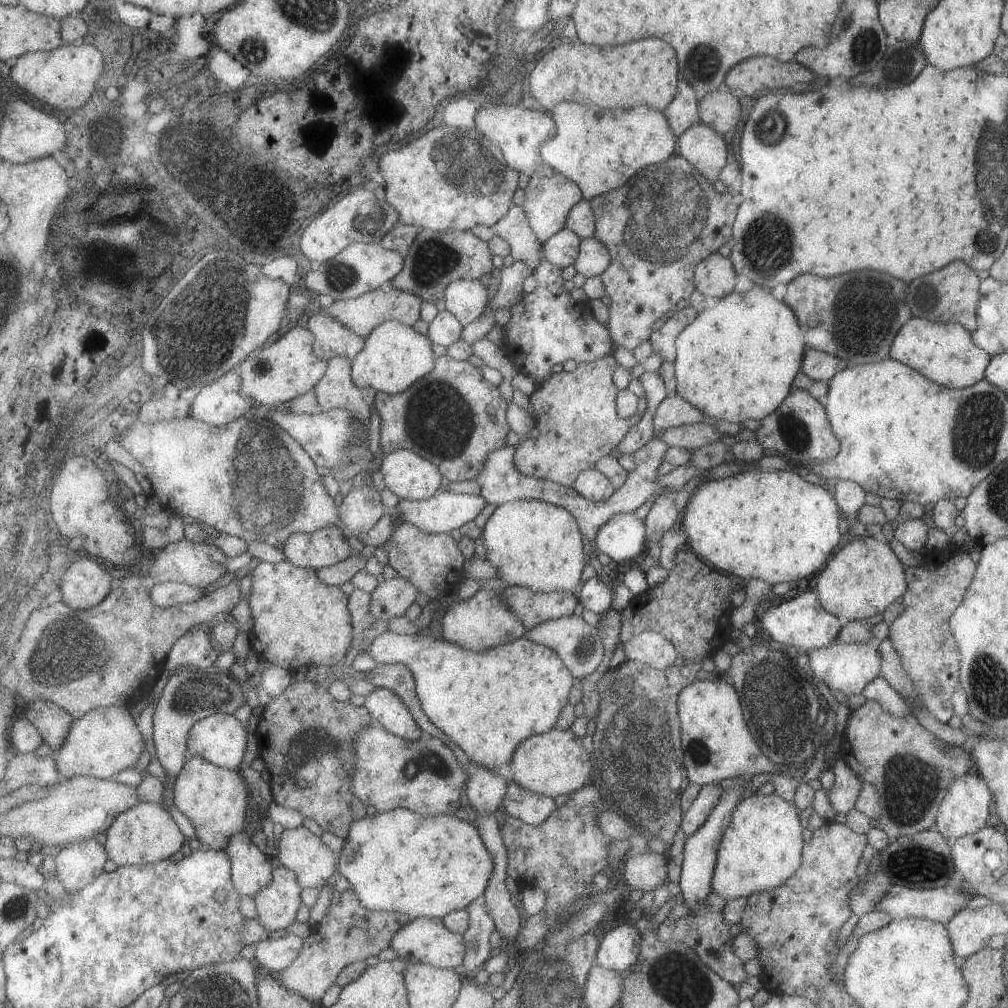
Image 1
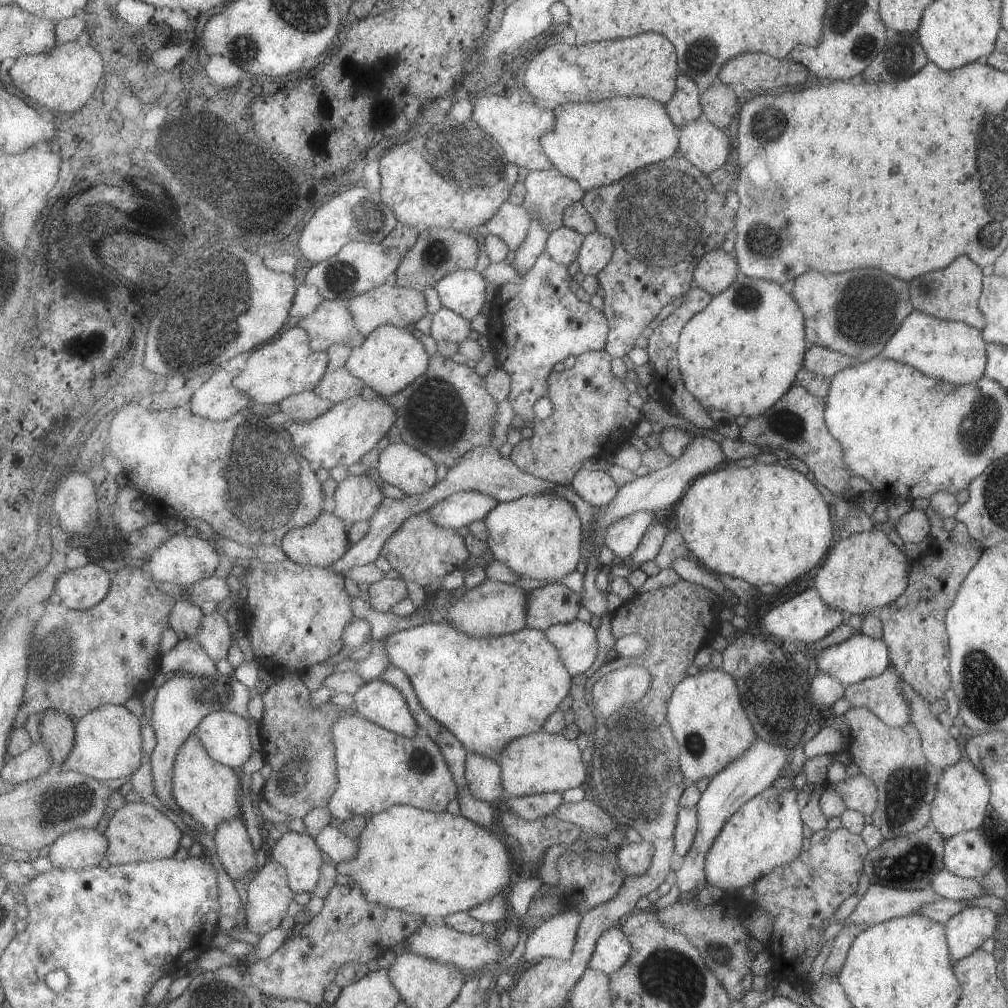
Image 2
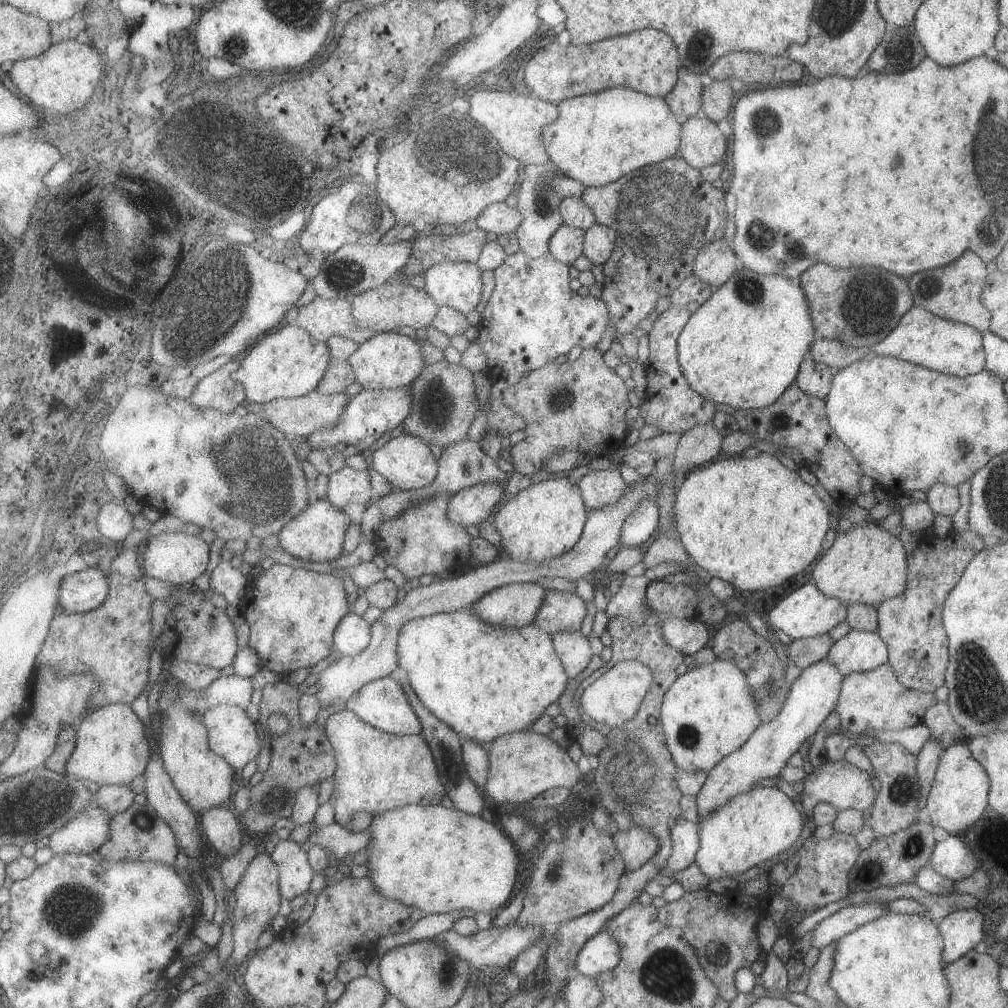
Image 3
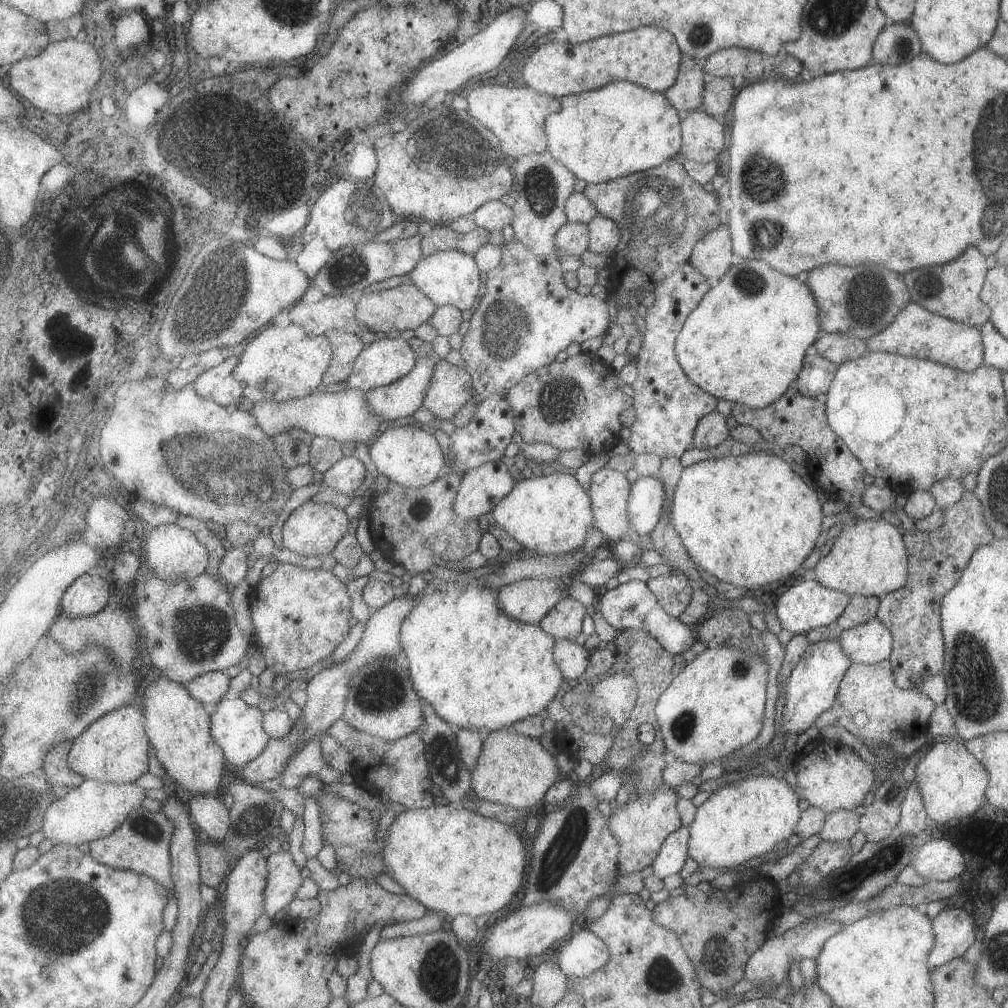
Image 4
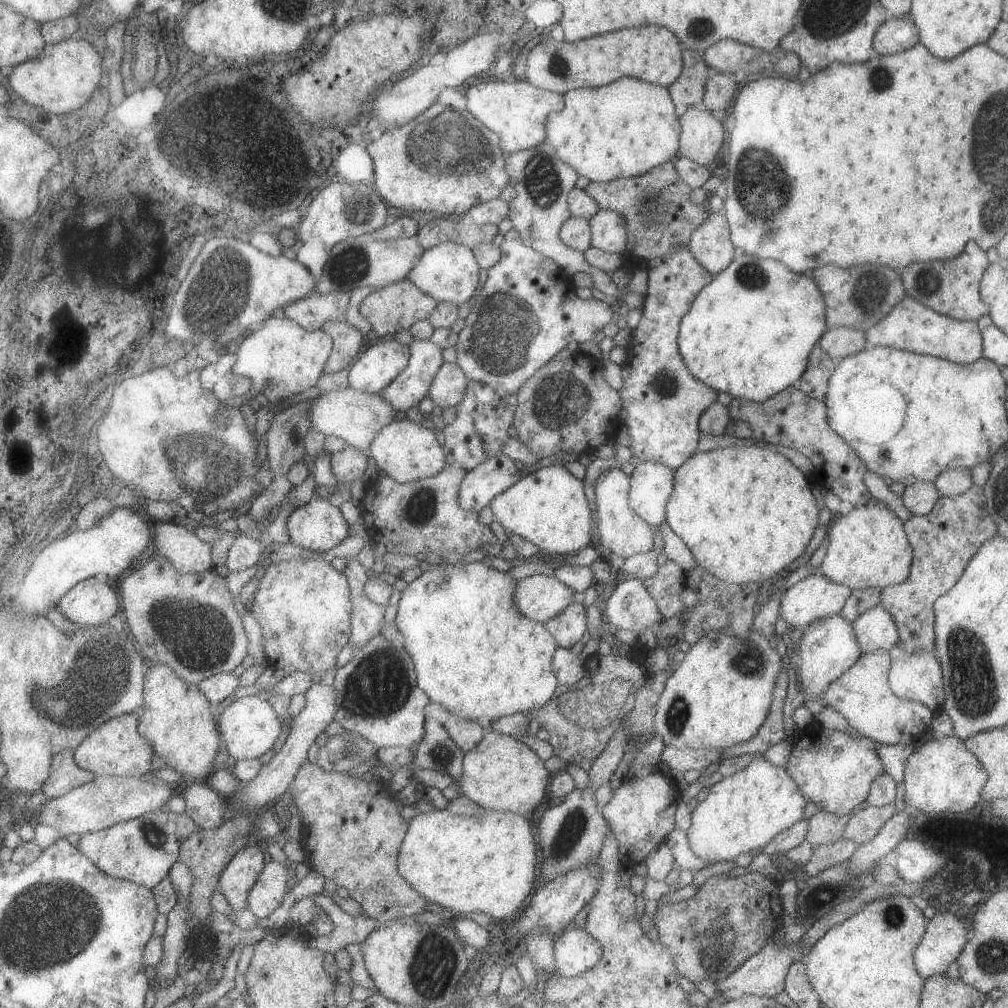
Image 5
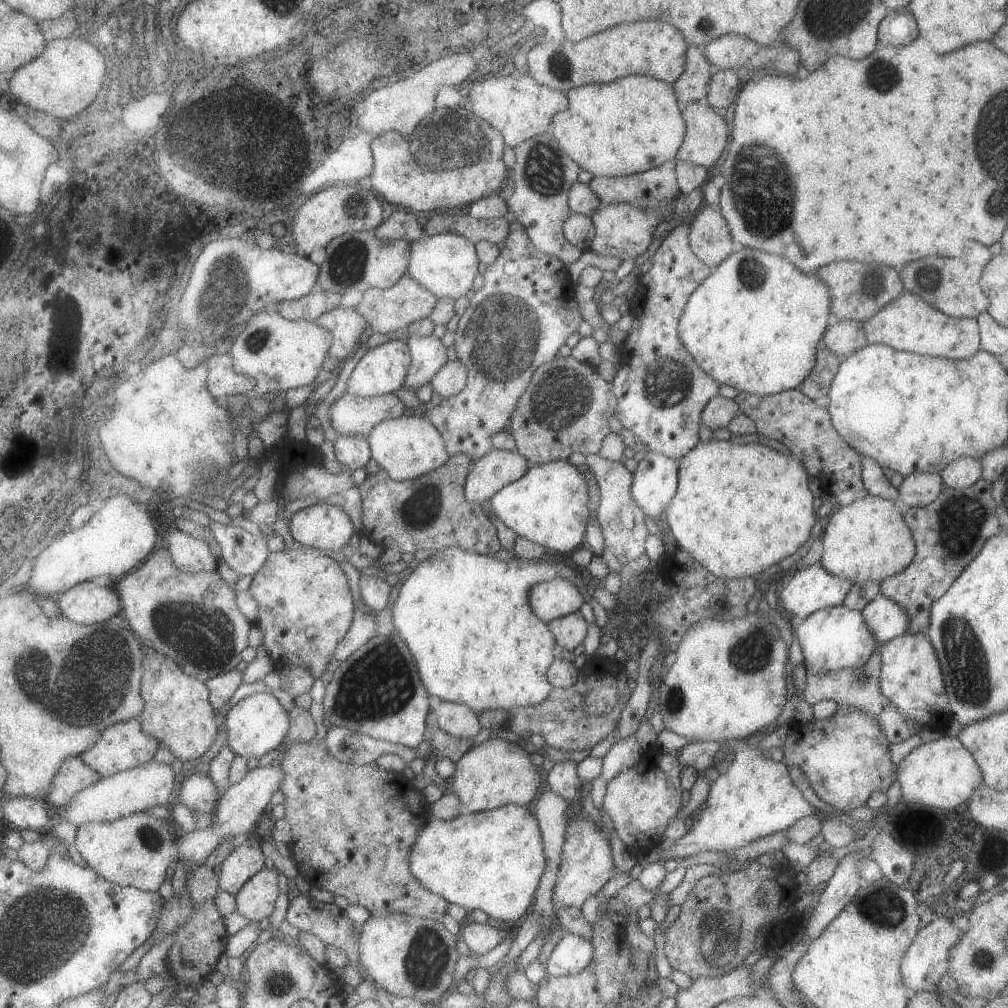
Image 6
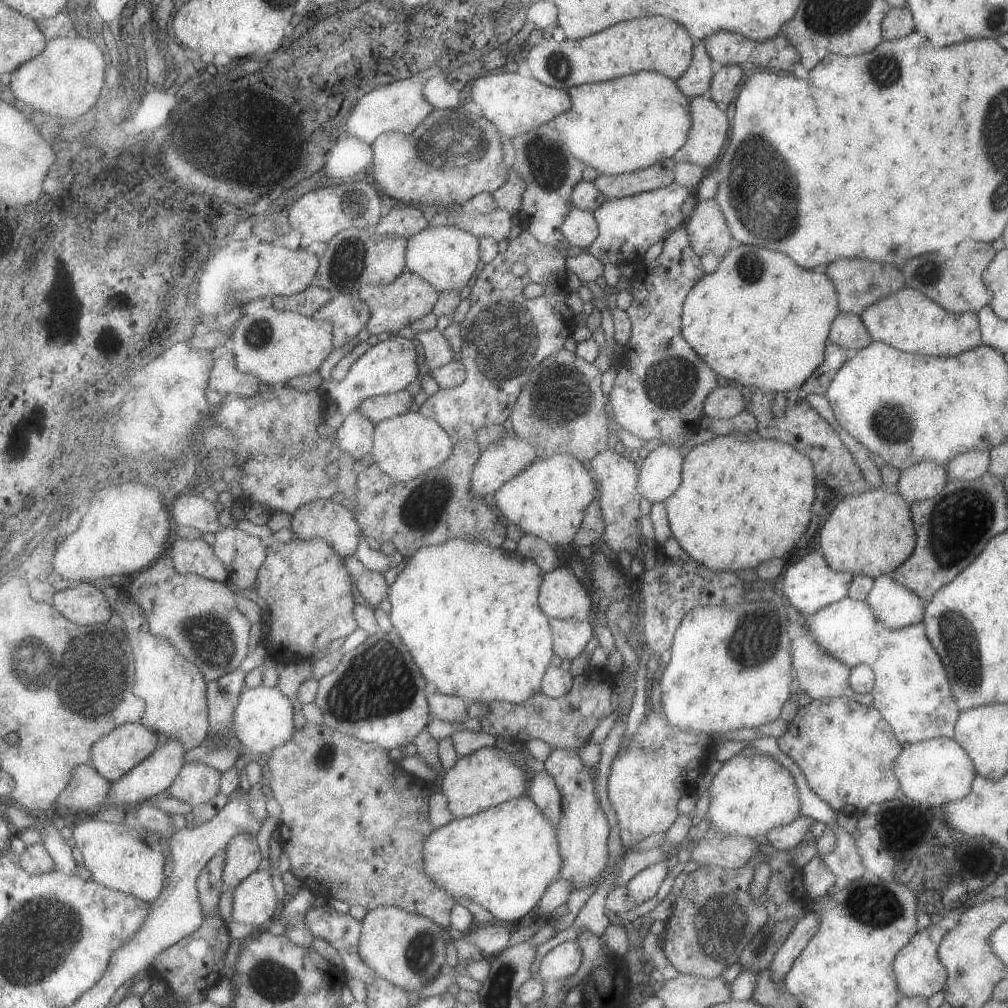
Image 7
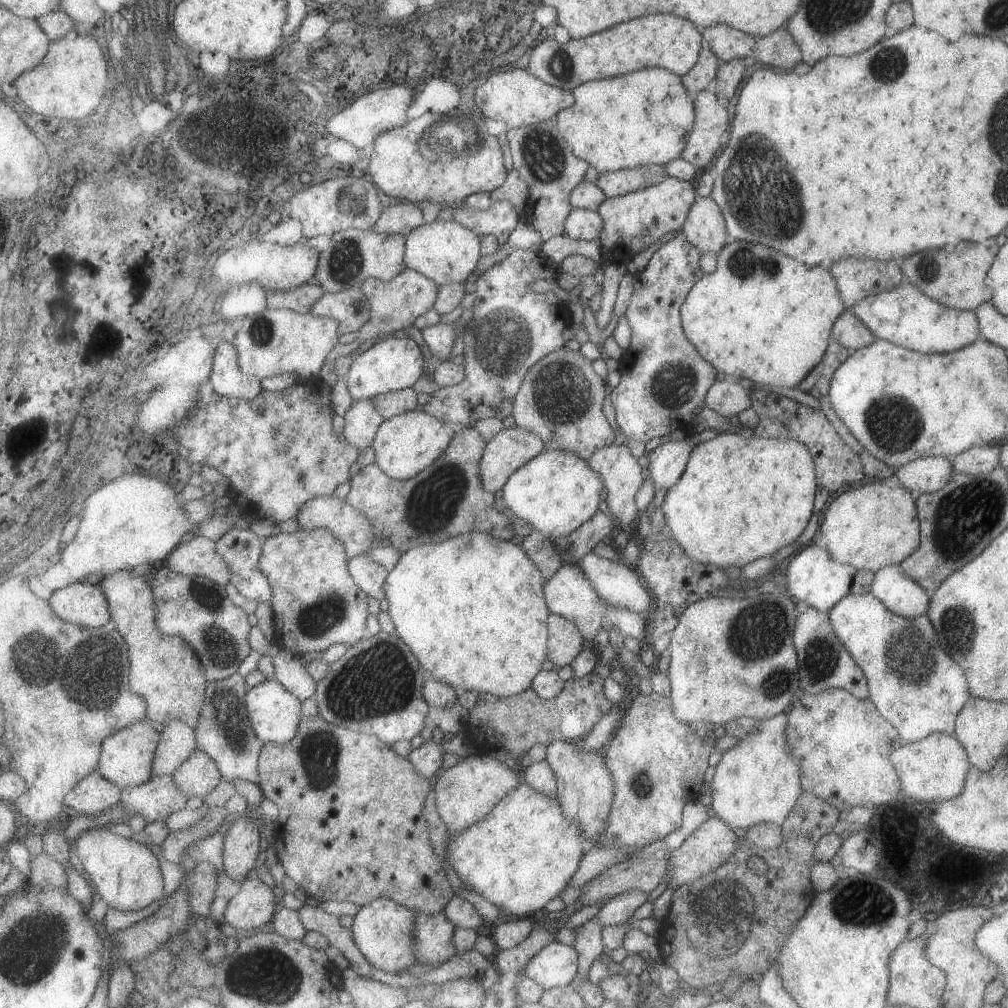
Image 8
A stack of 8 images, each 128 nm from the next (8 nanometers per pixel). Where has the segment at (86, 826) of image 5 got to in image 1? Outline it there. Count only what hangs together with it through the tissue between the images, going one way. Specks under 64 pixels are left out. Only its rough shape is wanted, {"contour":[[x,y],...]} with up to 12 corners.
{"contour":[[94,838],[57,851],[65,890],[87,888],[103,874],[108,851]]}

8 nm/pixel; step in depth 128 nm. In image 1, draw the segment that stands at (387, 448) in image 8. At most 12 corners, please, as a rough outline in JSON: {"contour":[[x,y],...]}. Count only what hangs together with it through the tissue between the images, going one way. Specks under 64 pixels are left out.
{"contour":[[413,450],[385,454],[380,469],[399,500],[441,492],[440,467]]}

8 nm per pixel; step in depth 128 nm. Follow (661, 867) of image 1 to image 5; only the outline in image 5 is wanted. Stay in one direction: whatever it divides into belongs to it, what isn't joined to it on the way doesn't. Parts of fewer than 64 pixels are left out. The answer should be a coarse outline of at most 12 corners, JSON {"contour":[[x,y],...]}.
{"contour":[[675,775],[624,777],[599,807],[624,866],[675,829]]}

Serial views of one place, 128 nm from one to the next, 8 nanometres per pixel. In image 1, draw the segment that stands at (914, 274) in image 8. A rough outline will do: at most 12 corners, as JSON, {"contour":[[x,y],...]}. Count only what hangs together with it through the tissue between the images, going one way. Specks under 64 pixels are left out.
{"contour":[[951,262],[909,284],[914,318],[977,329],[978,274]]}

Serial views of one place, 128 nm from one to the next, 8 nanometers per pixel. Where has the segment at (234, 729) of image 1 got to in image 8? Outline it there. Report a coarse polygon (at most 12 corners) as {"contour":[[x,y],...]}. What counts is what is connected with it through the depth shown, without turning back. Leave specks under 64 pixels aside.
{"contour":[[277,678],[248,689],[256,736],[284,745],[297,736],[302,700]]}

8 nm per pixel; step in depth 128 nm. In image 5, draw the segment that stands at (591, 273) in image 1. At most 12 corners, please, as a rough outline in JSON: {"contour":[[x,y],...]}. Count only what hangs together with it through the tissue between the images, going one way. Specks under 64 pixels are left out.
{"contour":[[600,209],[589,219],[591,246],[606,253],[625,249],[624,217]]}

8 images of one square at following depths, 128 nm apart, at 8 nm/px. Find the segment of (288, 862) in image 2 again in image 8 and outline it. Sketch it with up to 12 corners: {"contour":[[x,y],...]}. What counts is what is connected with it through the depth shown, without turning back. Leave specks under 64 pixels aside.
{"contour":[[247,877],[227,904],[225,922],[237,932],[274,920],[280,892]]}

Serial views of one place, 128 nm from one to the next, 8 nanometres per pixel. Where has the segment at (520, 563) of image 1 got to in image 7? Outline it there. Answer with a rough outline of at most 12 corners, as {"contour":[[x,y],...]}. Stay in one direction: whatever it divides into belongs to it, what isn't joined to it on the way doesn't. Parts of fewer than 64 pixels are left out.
{"contour":[[573,455],[540,457],[495,493],[506,522],[569,548],[593,500]]}

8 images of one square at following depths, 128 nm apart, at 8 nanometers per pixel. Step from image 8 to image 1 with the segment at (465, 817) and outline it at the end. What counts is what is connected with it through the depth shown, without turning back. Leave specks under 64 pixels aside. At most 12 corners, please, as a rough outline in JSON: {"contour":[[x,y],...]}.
{"contour":[[573,730],[521,742],[506,771],[552,798],[589,784],[590,753]]}

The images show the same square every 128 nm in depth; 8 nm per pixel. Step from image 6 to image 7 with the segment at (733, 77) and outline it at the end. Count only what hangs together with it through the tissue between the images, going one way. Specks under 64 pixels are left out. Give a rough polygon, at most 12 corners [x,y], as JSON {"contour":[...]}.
{"contour":[[722,66],[712,74],[707,96],[725,107],[737,94],[743,72]]}

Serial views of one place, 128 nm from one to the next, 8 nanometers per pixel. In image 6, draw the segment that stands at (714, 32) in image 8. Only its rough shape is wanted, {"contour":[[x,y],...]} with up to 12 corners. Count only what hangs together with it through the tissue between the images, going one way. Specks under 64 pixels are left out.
{"contour":[[726,34],[702,46],[704,57],[720,69],[749,64],[757,43]]}

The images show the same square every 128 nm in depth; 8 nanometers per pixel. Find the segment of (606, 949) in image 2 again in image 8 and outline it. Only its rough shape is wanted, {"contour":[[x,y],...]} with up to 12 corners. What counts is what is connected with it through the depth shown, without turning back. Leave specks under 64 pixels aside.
{"contour":[[553,942],[530,962],[528,976],[549,990],[571,984],[575,946]]}

